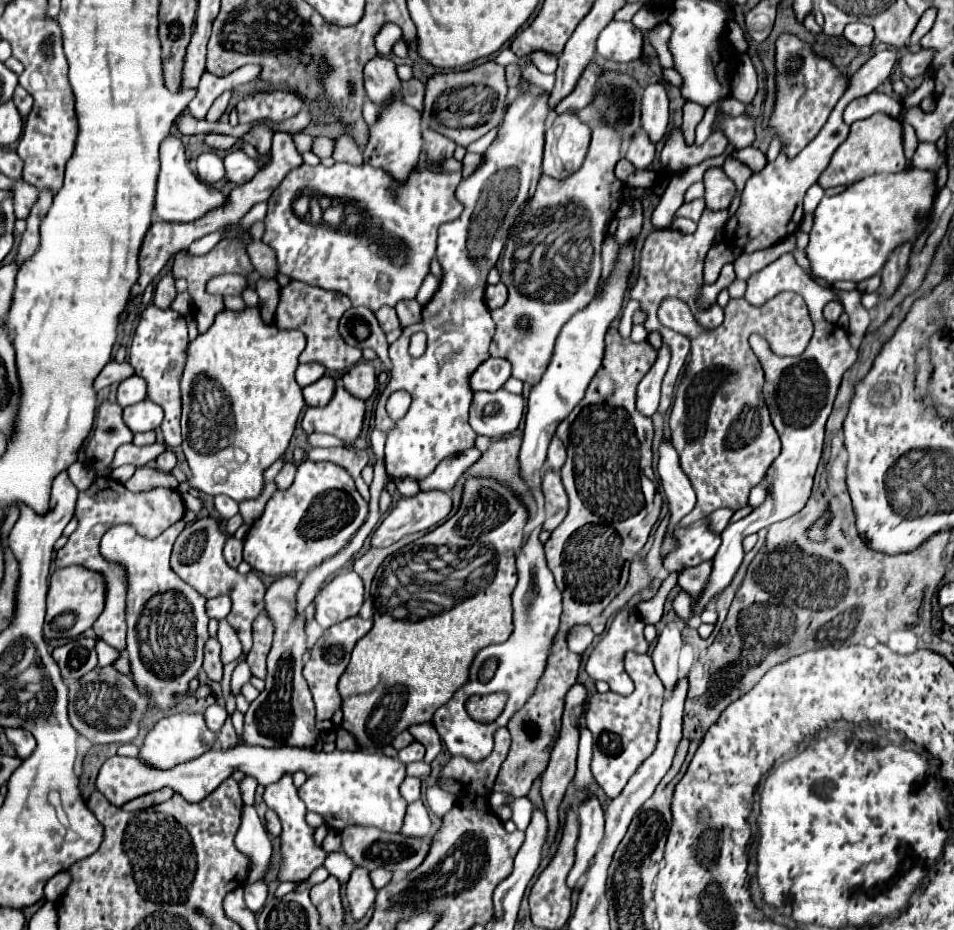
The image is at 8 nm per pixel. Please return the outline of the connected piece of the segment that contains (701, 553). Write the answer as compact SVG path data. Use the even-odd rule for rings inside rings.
M696 523L686 529L676 529L676 537L680 545L664 561L664 569L669 572L700 565L702 561L712 559L720 547L720 537L714 535L706 527L706 523Z

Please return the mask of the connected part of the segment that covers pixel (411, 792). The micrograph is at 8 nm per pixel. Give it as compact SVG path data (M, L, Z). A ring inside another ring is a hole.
M406 777L400 785L400 795L408 801L414 803L420 799L420 779L418 777Z

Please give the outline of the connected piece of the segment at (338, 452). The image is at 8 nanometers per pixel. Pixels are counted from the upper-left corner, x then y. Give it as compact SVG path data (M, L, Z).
M318 447L318 449L310 449L306 457L310 461L332 461L342 469L346 469L352 479L356 479L362 473L362 469L368 465L368 453L364 449L348 451L344 447L328 447L328 449Z

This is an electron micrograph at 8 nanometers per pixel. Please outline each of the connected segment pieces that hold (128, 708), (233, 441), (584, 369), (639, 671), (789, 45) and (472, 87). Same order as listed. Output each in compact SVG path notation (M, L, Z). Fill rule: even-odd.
M96 667L82 679L68 685L70 705L68 715L74 729L90 739L94 745L128 743L138 733L138 723L148 711L148 699L142 697L128 675L118 673L114 667Z
M224 309L214 325L198 335L188 345L188 361L182 375L182 449L186 455L186 461L190 465L192 477L184 483L180 483L178 491L186 495L190 489L198 489L208 495L228 495L234 501L246 501L256 499L264 489L264 471L284 455L288 449L288 443L292 439L292 433L296 429L296 421L302 413L302 407L306 405L302 397L302 389L294 381L294 371L298 367L298 355L304 351L306 339L300 331L280 331L276 325L266 325L260 319L260 311L256 309L244 309L244 311L228 311ZM200 381L210 381L214 387L206 389L206 395L198 397L198 385ZM224 397L230 403L230 411L222 413L222 405L218 405L214 399ZM236 451L246 453L246 461L240 463L236 459Z
M634 243L620 249L616 269L610 275L610 279L606 281L604 295L600 299L594 299L586 309L578 311L562 327L546 373L542 375L540 383L534 385L530 391L528 411L526 411L526 427L524 427L524 435L522 435L522 447L518 453L518 471L520 471L522 481L528 485L528 489L532 493L540 489L542 469L546 463L546 449L554 437L556 427L584 399L588 383L594 379L596 371L600 369L600 363L604 359L604 335L606 335L610 323L614 321L614 317L618 317L618 313L620 313L622 299L628 289L632 261L634 261Z
M628 653L624 659L624 667L636 685L634 693L628 697L612 691L596 693L588 699L586 705L586 725L594 735L592 775L610 799L620 795L630 775L636 773L636 767L644 763L644 759L652 755L652 751L656 749L656 739L660 729L660 709L664 697L664 685L660 683L654 663L648 655Z
M780 35L776 41L776 85L778 99L776 109L770 119L770 127L778 129L782 143L786 145L786 155L794 157L800 153L824 127L830 111L836 101L842 97L844 87L848 85L848 77L840 75L840 71L826 59L818 59L810 45L800 41L794 35Z
M492 61L470 69L434 73L426 81L422 125L434 129L436 133L442 133L456 145L468 147L502 121L502 105L506 99L506 91L508 85L504 77L504 67Z

